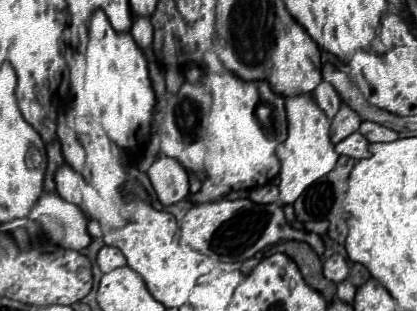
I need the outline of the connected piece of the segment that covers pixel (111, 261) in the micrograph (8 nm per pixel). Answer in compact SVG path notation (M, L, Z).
M102 247L100 249L98 267L102 269L102 273L110 273L112 269L118 269L124 265L126 265L126 257L116 247Z

